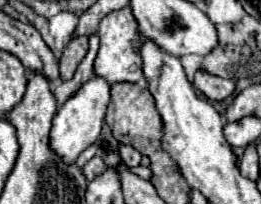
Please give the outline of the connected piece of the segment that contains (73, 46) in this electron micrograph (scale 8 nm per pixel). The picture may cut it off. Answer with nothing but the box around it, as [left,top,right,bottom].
[59,37,87,81]

